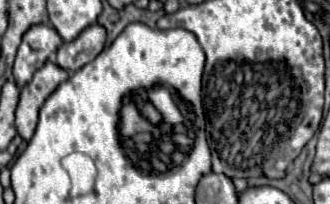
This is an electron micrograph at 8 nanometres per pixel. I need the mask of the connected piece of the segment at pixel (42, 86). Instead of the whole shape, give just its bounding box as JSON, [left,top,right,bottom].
[17,61,69,141]

